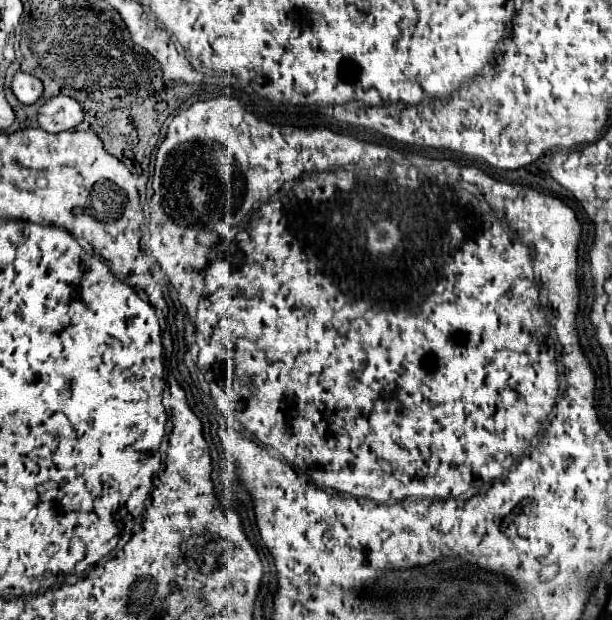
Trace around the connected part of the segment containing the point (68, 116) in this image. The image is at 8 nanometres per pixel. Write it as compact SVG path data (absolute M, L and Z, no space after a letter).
M66 95L48 99L38 113L38 123L48 133L60 133L76 129L84 121L82 105Z

